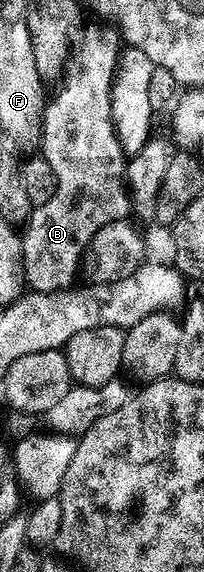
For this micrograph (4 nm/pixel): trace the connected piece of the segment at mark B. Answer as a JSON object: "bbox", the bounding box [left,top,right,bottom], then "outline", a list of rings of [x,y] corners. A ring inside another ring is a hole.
{"bbox":[21,23,128,293],"outline":[[[95,23],[74,38],[67,68],[58,82],[55,98],[43,106],[43,125],[39,134],[41,156],[55,176],[55,190],[44,205],[35,205],[21,229],[21,272],[28,290],[37,293],[57,293],[66,290],[74,279],[74,269],[80,264],[87,245],[111,221],[128,216],[128,196],[125,194],[125,154],[115,136],[111,119],[111,87],[121,52],[121,38],[112,26]]]}

